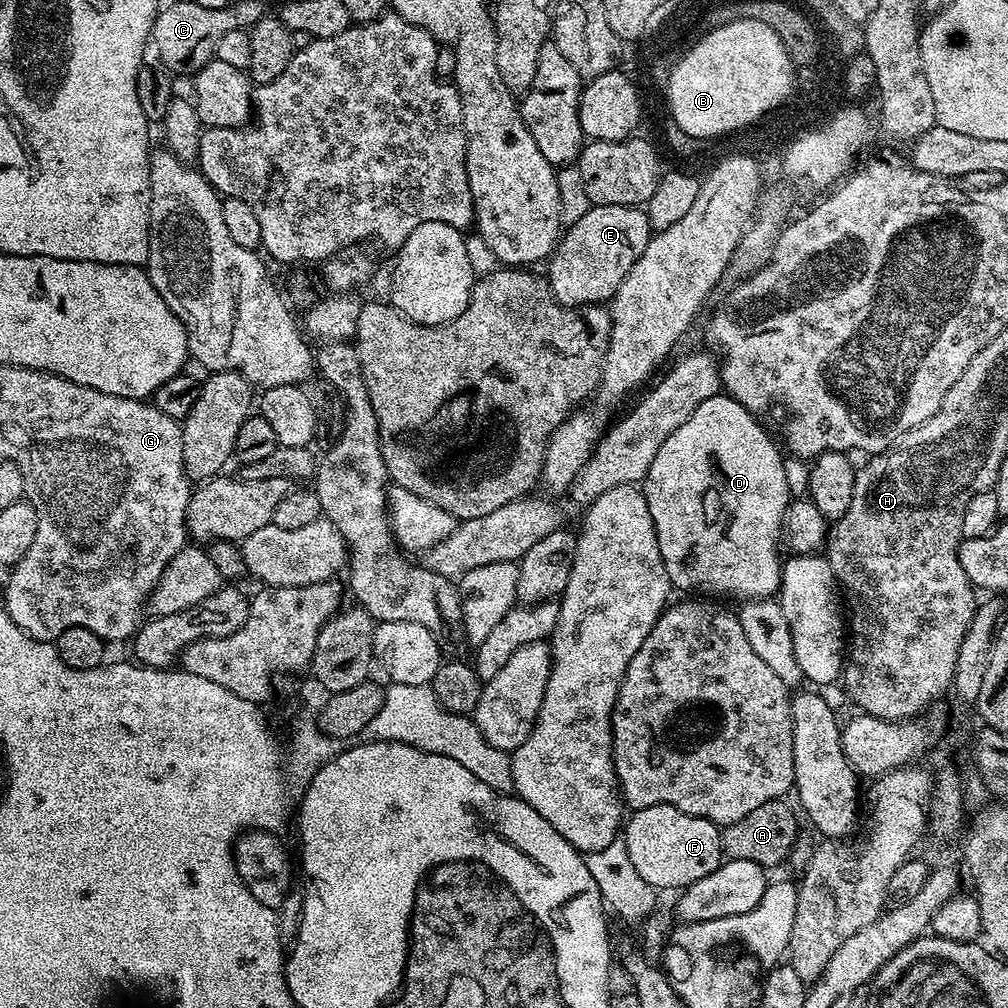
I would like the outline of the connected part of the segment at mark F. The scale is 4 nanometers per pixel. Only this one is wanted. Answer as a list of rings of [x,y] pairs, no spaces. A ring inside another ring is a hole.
[[[659,804],[635,809],[623,825],[622,839],[630,854],[630,862],[634,862],[638,874],[642,874],[642,878],[646,878],[650,886],[658,890],[664,890],[664,888],[683,890],[694,882],[698,882],[698,878],[706,878],[706,874],[720,867],[722,863],[720,833],[721,829],[706,818],[698,818],[694,814],[682,814],[682,810],[674,806]]]

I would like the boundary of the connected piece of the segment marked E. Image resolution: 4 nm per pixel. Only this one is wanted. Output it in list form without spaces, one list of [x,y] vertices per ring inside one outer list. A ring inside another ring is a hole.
[[[592,204],[573,222],[567,225],[566,231],[561,235],[555,252],[547,261],[546,279],[554,298],[565,308],[584,308],[588,304],[603,305],[611,301],[616,295],[618,286],[630,274],[634,262],[642,258],[642,250],[652,241],[654,229],[648,220],[648,213],[643,207],[637,206],[606,206],[605,204]]]

